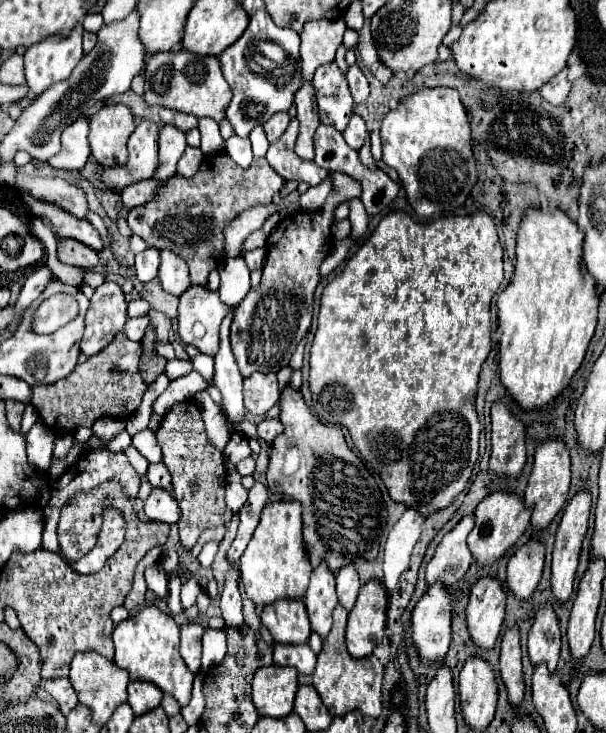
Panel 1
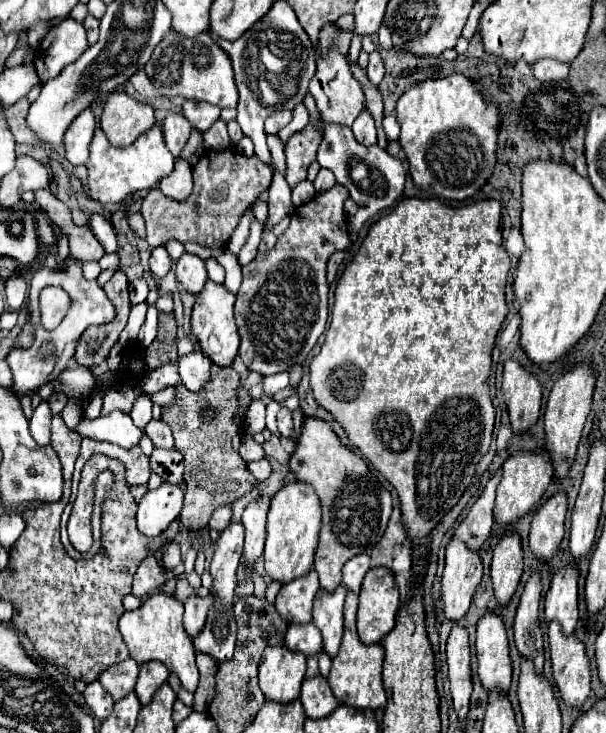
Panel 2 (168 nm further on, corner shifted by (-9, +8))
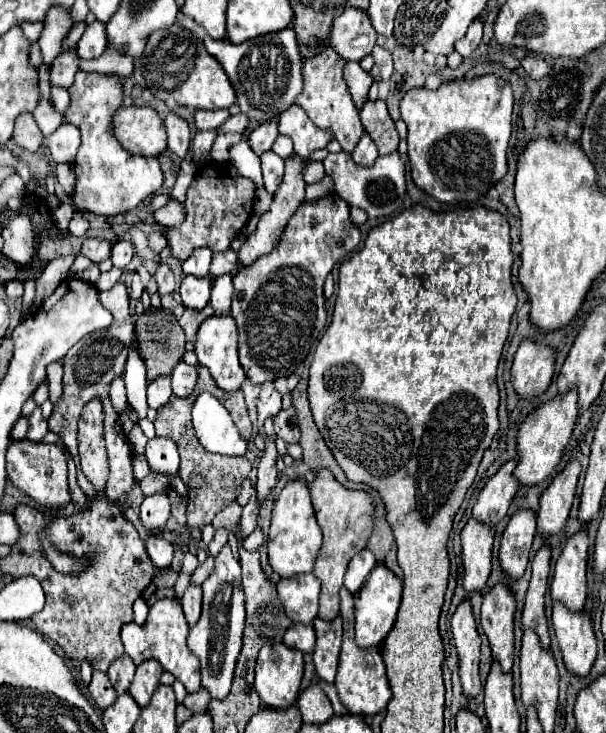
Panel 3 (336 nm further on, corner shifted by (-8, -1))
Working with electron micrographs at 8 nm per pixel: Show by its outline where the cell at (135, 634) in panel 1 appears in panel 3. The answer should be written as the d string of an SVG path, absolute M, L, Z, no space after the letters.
M158 599L150 605L148 619L144 625L126 623L122 627L122 643L126 655L136 663L144 663L148 659L156 659L166 671L170 671L180 683L184 683L188 693L196 693L200 689L200 663L198 657L192 655L186 647L188 637L188 623L184 619L182 607L176 599Z

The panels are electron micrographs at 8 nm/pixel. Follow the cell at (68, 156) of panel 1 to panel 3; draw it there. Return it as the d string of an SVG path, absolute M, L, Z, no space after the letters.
M62 123L58 131L44 139L44 145L50 149L56 163L74 163L76 151L80 147L80 129L72 123Z

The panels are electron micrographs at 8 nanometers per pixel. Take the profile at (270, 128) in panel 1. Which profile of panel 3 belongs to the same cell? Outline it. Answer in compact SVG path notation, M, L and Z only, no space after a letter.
M270 121L270 123L262 123L258 129L252 131L250 135L250 147L256 155L268 151L272 147L272 143L276 141L276 137L280 135L278 131L278 123L276 121Z

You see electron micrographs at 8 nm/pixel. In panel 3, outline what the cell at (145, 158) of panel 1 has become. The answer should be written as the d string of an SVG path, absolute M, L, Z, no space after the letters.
M86 73L76 75L74 85L68 89L72 105L66 111L66 121L74 123L82 131L82 145L76 155L76 189L74 203L78 211L98 213L104 217L120 215L136 209L146 197L154 195L162 185L162 169L158 157L140 157L130 155L120 147L112 133L112 111L124 105L122 83L112 75Z

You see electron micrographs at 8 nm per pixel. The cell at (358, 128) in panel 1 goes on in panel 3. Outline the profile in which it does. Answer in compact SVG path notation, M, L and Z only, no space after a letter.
M364 131L364 135L360 137L360 141L356 143L356 147L352 151L352 159L356 161L356 165L366 167L366 165L372 165L376 161L376 157L378 157L378 149L372 143L372 139L368 139L368 133Z

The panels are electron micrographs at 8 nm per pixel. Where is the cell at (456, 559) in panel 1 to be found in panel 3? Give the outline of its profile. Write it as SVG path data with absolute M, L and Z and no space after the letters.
M516 459L506 461L494 477L486 483L486 487L480 491L478 501L472 509L472 517L480 523L488 523L490 527L498 525L500 519L506 515L516 491L518 481L512 477L512 471L516 467Z

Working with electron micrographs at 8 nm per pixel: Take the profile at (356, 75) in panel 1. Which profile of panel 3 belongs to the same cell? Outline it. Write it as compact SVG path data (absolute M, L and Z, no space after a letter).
M376 45L374 51L372 51L372 57L374 57L374 65L380 71L382 81L388 81L390 75L392 75L392 55L390 55L390 51Z

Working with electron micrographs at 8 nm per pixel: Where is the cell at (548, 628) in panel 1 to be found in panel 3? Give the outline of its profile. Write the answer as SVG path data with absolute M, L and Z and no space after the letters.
M576 533L562 549L552 577L552 601L566 603L570 611L580 611L586 601L588 535Z

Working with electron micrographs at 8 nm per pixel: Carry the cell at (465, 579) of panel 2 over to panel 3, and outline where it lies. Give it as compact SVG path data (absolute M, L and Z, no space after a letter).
M474 519L466 523L460 535L462 545L462 587L466 591L466 599L470 593L480 591L490 575L490 557L492 557L492 543L494 543L494 529L482 525Z

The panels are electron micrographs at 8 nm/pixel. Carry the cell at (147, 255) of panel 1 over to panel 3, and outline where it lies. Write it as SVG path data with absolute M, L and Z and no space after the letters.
M160 263L156 273L154 273L154 279L158 283L158 293L160 295L166 295L166 293L172 293L176 289L176 279L174 279L174 273L172 269L166 265L166 263Z

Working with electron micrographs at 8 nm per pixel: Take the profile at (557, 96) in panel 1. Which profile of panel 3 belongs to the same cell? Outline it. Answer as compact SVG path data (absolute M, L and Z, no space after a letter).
M526 57L522 59L522 67L532 79L542 79L544 75L548 75L548 71L552 71L552 65L542 57Z

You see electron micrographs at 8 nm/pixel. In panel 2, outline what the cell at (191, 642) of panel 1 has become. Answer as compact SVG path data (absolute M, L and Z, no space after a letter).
M189 596L185 600L185 618L183 618L183 624L185 624L185 630L191 634L199 634L201 632L201 626L205 626L205 620L207 620L207 612L213 604L213 596L207 596L207 598L199 598L199 596Z

